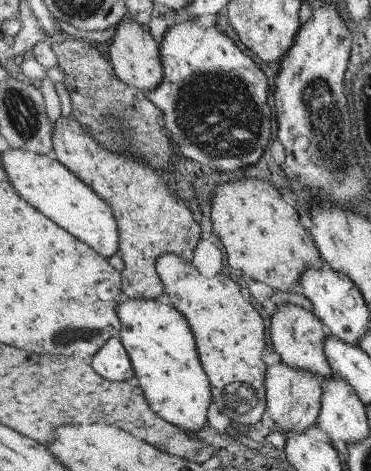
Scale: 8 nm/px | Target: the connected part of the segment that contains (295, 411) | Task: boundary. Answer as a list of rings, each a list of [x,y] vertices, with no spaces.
[[[281,362],[267,367],[264,391],[266,409],[269,418],[281,428],[282,434],[301,434],[316,425],[321,408],[321,394],[320,381],[311,372],[295,370]]]

